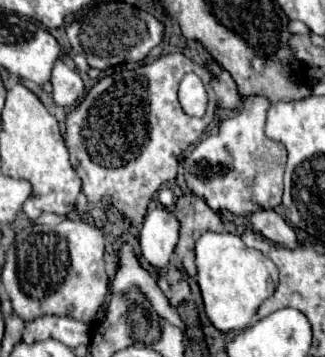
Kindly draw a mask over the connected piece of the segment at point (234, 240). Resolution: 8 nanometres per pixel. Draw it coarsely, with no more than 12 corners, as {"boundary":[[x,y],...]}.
{"boundary":[[239,235],[197,239],[197,283],[219,331],[255,321],[279,283]]}

